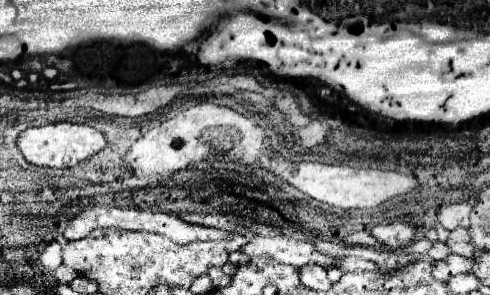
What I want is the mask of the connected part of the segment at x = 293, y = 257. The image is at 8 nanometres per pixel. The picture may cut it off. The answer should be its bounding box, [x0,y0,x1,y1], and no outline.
[240,236,338,266]

